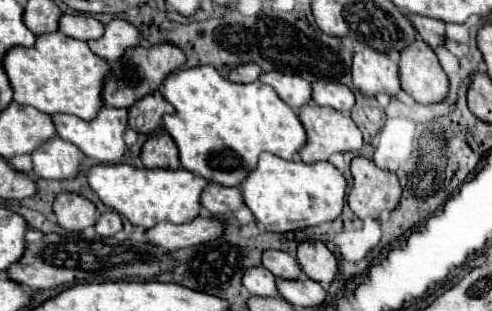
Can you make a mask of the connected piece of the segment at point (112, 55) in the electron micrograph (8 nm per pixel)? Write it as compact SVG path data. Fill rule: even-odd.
M114 19L106 25L106 31L100 39L88 41L90 49L106 61L118 61L126 53L126 49L138 47L142 43L142 35L134 25L122 19Z

